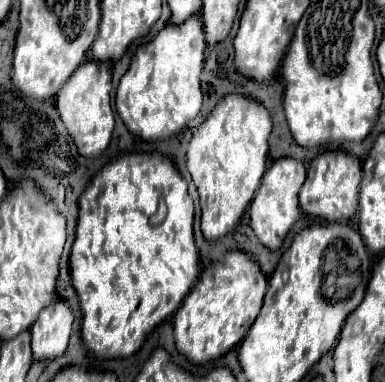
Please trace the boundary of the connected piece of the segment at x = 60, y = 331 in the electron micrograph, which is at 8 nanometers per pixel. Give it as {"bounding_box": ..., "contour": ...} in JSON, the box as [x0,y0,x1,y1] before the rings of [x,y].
{"bounding_box":[30,299,72,361],"contour":[[[62,299],[48,305],[48,309],[42,309],[38,321],[30,329],[34,359],[46,361],[64,355],[72,331],[72,321],[72,311]]]}

